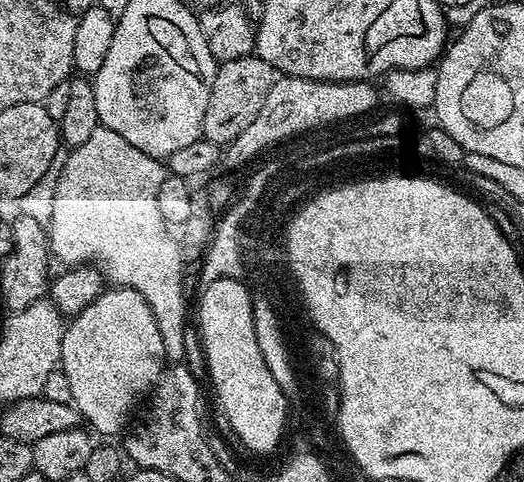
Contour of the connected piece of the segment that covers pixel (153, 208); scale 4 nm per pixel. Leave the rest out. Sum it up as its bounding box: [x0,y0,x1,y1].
[46,127,188,363]

